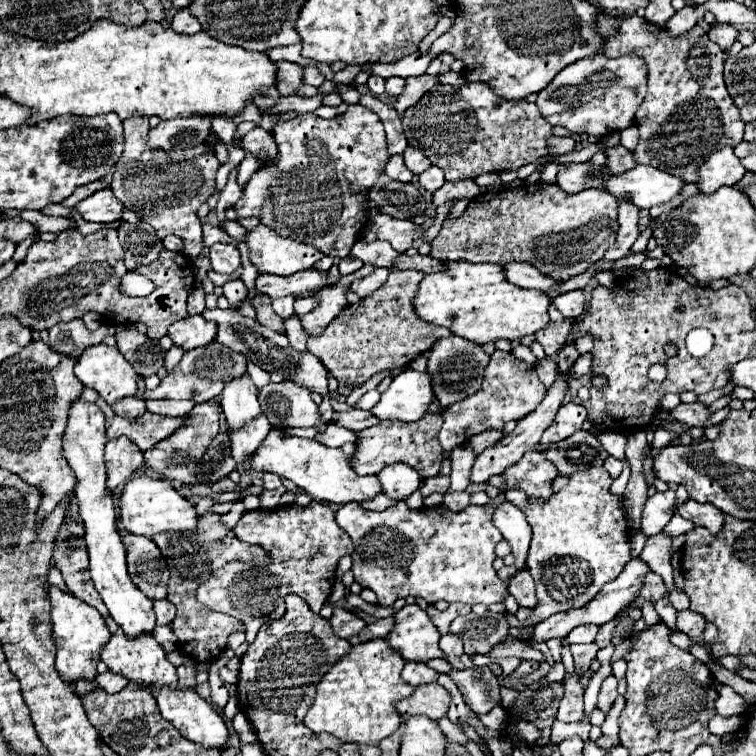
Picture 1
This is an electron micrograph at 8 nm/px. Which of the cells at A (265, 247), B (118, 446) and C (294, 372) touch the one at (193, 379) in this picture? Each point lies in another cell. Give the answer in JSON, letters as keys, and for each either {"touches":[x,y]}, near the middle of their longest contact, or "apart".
{"A":"apart","B":"apart","C":{"touches":[232,350]}}

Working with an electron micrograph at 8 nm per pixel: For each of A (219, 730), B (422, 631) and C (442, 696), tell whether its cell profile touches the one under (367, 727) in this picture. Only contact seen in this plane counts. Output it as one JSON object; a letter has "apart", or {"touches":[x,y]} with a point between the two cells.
{"A":"apart","B":{"touches":[394,650]},"C":{"touches":[402,699]}}

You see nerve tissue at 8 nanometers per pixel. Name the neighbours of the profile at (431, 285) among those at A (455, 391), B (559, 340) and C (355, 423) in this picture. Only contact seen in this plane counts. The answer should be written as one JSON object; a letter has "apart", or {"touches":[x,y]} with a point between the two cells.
{"A":{"touches":[467,338]},"B":{"touches":[546,321]},"C":"apart"}

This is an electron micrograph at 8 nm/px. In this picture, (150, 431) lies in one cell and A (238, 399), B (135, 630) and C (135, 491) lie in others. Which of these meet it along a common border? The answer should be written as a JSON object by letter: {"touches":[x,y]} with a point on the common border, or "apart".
{"A":"apart","B":{"touches":[105,430]},"C":"apart"}

